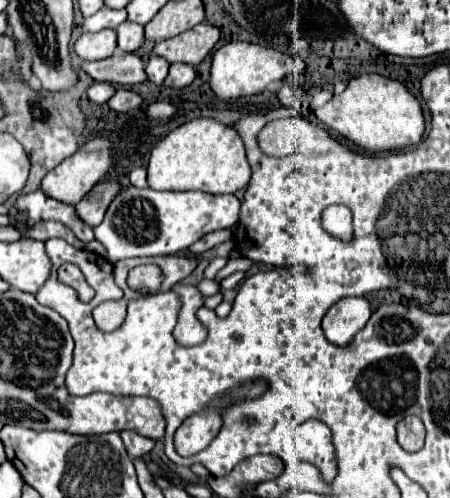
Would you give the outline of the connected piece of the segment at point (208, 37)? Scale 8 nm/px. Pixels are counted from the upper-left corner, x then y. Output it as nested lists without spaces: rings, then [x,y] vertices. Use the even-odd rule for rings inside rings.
[[[200,23],[172,39],[158,41],[152,49],[154,55],[164,57],[168,63],[190,63],[198,65],[220,39],[220,31],[208,23]]]

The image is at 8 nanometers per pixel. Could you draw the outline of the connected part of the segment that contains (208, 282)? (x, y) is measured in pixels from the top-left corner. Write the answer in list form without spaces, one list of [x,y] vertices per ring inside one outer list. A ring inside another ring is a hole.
[[[202,279],[196,287],[198,287],[198,291],[200,291],[204,297],[210,297],[210,295],[214,295],[214,293],[220,291],[220,285],[218,285],[216,281],[212,281],[212,279]]]

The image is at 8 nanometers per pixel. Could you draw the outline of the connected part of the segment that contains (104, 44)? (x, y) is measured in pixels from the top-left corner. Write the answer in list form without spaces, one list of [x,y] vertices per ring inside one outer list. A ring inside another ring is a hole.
[[[102,29],[96,33],[82,33],[74,43],[74,51],[84,61],[98,61],[110,57],[116,49],[116,31]]]

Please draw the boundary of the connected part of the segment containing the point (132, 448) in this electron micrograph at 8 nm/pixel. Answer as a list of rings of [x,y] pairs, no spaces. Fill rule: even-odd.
[[[122,431],[120,437],[122,437],[122,443],[124,443],[124,447],[126,447],[126,451],[128,451],[128,455],[132,459],[146,455],[154,447],[154,441],[152,439],[142,437],[142,435],[134,433],[134,431]]]

